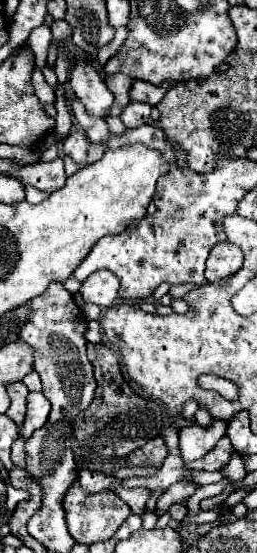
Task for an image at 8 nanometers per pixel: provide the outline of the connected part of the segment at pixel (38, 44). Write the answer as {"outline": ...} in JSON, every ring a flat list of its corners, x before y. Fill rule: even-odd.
{"outline":[[46,24,34,28,28,37,27,43,35,53,35,68,39,70,46,65,51,40,51,29]]}

